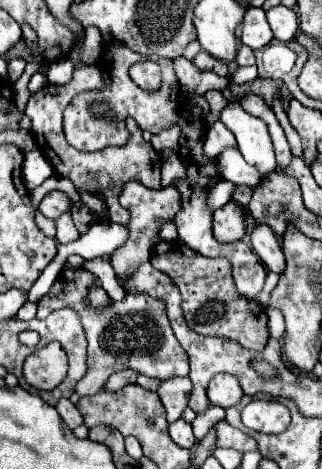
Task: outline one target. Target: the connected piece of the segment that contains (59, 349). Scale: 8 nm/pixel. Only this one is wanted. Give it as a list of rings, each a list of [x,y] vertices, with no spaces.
[[[57,341],[31,353],[23,365],[23,375],[35,389],[55,389],[67,375],[68,359],[64,348]]]

